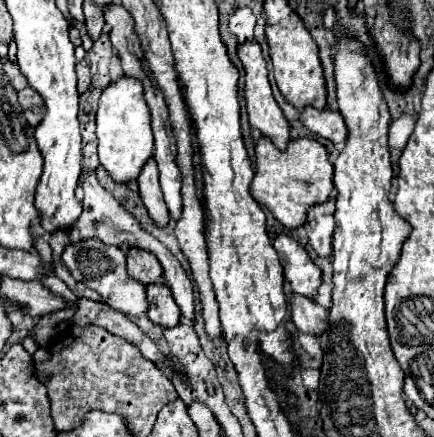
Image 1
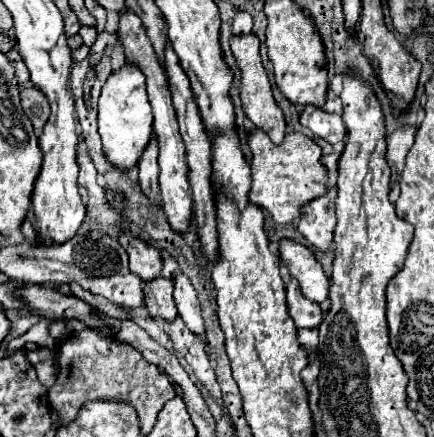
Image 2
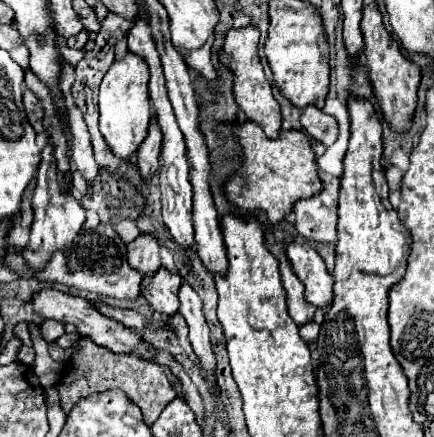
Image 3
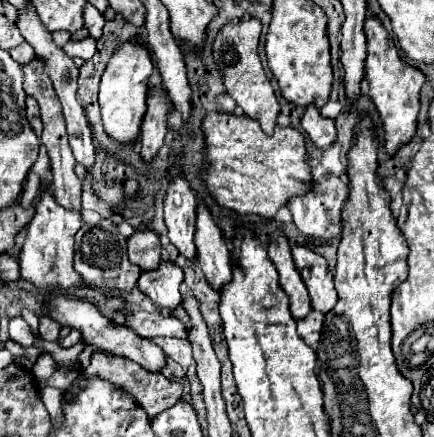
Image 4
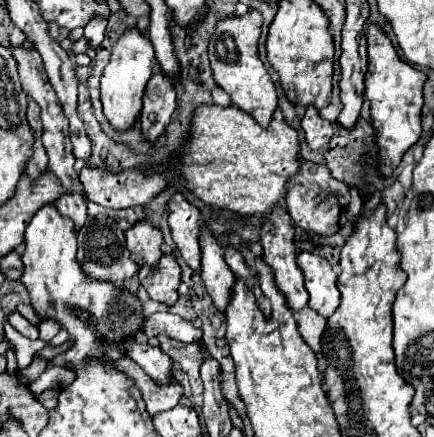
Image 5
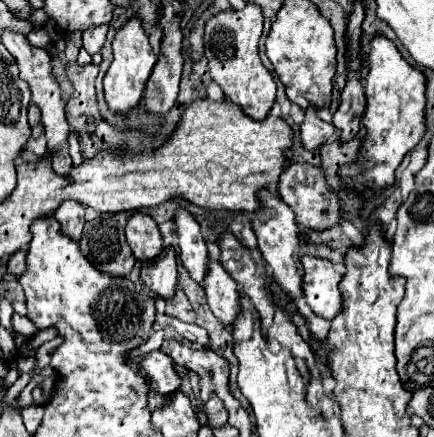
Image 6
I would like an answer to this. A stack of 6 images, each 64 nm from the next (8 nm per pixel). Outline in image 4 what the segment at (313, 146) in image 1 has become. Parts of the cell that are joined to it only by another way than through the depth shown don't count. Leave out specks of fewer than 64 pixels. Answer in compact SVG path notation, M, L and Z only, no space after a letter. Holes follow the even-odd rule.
M212 112L204 122L208 146L208 170L202 176L206 190L214 200L238 214L260 214L274 218L282 206L292 198L304 196L312 188L310 160L306 154L306 140L294 128L274 128L272 136L266 136L248 116L234 116L228 112Z

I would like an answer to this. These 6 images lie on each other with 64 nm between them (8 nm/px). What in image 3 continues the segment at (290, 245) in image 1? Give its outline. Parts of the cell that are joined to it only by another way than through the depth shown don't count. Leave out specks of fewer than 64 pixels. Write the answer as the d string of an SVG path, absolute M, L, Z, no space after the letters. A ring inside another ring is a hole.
M288 244L286 246L288 262L294 270L294 274L304 284L306 300L318 308L332 302L332 276L328 274L322 258L310 244Z

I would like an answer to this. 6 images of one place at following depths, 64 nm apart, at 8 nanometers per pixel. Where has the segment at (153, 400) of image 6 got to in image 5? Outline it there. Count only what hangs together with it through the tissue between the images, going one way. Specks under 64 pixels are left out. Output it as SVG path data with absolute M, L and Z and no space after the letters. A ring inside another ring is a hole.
M128 356L116 360L112 364L118 372L122 372L126 378L134 380L134 384L140 388L142 392L142 400L146 404L146 410L156 416L158 412L170 410L178 404L178 400L182 398L184 388L176 382L176 384L158 384L156 380L152 380L138 364L134 364Z

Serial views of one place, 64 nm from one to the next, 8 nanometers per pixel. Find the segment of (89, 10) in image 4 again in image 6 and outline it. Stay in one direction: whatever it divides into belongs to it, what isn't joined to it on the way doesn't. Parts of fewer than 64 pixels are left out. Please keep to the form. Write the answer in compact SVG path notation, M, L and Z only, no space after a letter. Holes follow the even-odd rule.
M100 24L100 26L90 26L84 34L82 34L82 42L84 42L84 50L88 54L96 54L100 52L104 40L106 40L106 30L108 30L108 24Z

